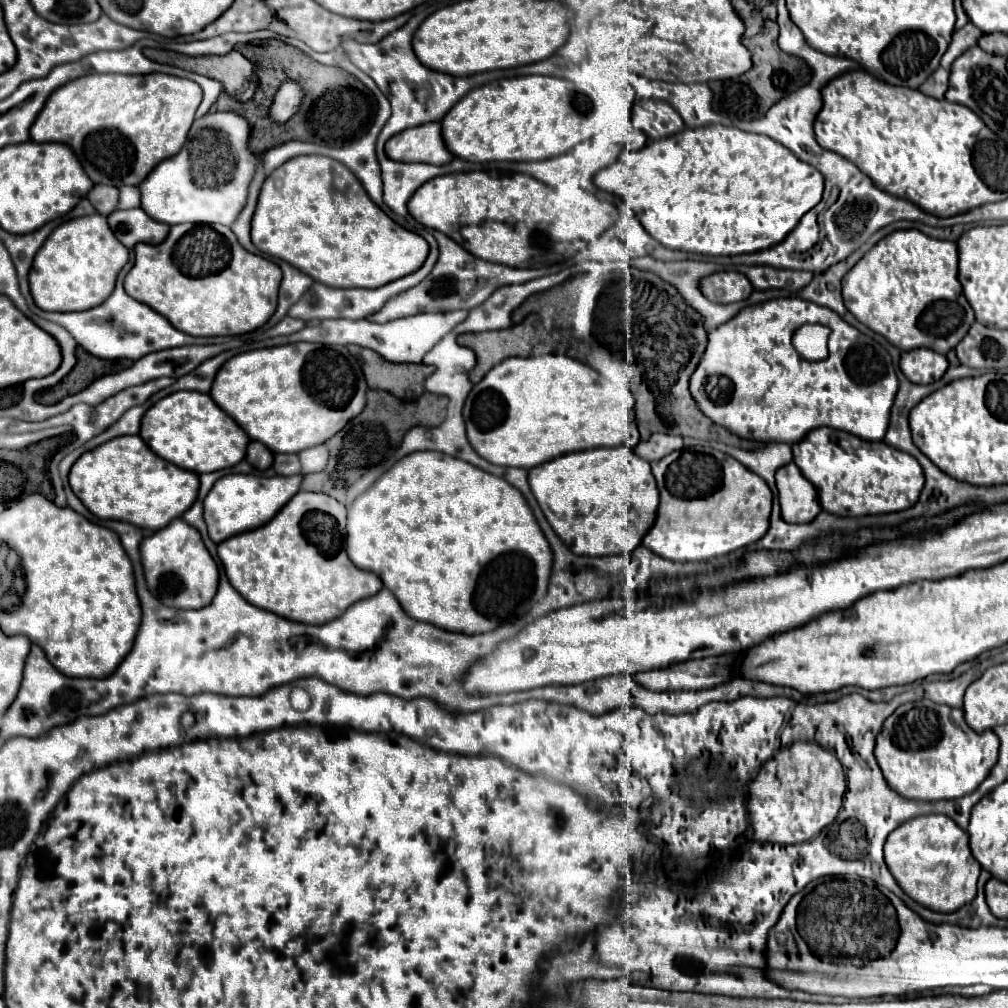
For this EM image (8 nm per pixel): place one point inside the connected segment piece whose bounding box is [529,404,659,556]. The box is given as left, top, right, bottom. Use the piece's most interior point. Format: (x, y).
(600, 502)

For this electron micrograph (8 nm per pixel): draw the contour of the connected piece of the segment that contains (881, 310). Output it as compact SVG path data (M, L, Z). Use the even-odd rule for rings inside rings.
M897 230L879 240L841 280L841 292L845 308L869 330L885 336L899 350L931 348L939 354L947 354L965 336L975 322L973 310L965 296L961 296L961 284L957 280L957 246L949 240L935 240L919 230Z

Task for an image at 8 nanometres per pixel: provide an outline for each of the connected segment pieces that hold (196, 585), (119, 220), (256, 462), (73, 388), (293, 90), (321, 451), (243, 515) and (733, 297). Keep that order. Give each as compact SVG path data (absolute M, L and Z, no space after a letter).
M183 518L173 520L169 526L147 536L141 546L141 564L149 592L169 608L193 610L203 608L215 598L219 586L219 570L211 554L207 552L201 534L189 526Z
M141 208L115 210L113 214L107 216L107 220L117 240L127 248L133 248L139 242L157 244L163 242L165 236L169 234L167 224L149 218Z
M249 442L245 460L257 470L267 470L273 462L273 452L267 446L263 446L261 442Z
M77 348L77 364L75 368L53 388L45 390L39 394L39 398L43 400L43 404L55 404L61 398L81 392L83 388L87 388L91 382L95 382L97 378L101 378L103 374L111 374L111 372L119 372L123 368L127 368L129 362L127 360L99 360L91 354L87 354L85 350Z
M285 80L273 98L269 118L275 122L287 122L299 110L301 102L303 102L303 90L299 82Z
M319 444L313 448L301 450L297 456L301 462L301 474L313 474L313 472L321 472L325 468L327 458L329 458L329 450L323 444Z
M227 474L227 476L219 478L203 502L209 538L215 544L219 544L225 538L231 538L233 534L241 534L247 530L255 530L257 526L263 526L265 522L269 522L269 518L273 518L273 514L277 514L277 510L281 510L281 506L285 506L285 502L289 502L289 498L293 498L293 494L299 492L301 480L303 480L301 474L293 474L289 478Z
M723 270L701 278L701 292L705 298L717 304L731 304L749 298L753 286L751 282L735 270Z

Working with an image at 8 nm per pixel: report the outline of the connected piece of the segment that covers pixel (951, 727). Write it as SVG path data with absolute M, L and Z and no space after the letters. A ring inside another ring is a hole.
M931 700L907 702L895 710L877 736L875 758L887 784L913 800L953 800L973 792L997 762L999 738L993 730L977 734L963 718L963 710Z

